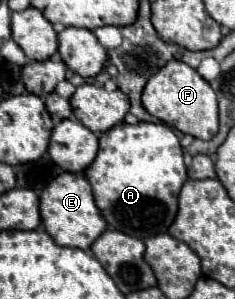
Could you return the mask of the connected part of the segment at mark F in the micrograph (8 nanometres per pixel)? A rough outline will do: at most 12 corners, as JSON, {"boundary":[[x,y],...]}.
{"boundary":[[172,60],[144,86],[142,104],[194,138],[218,132],[216,92]]}

